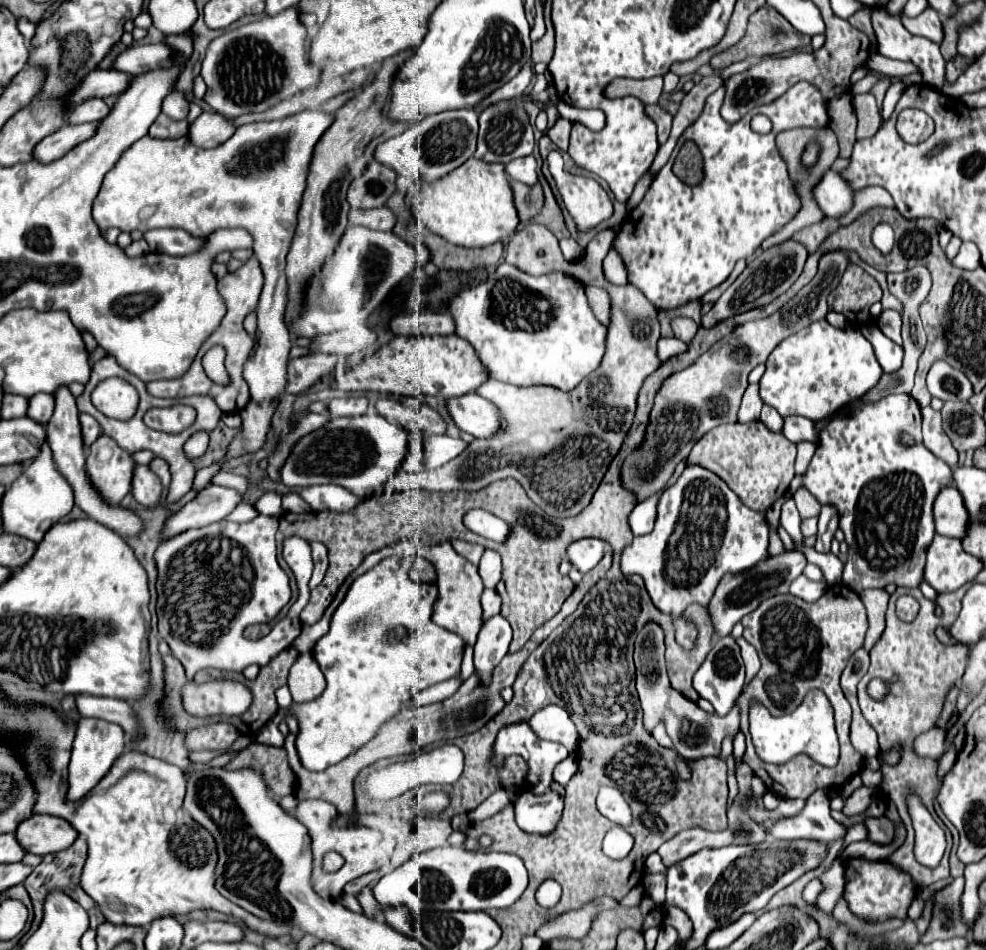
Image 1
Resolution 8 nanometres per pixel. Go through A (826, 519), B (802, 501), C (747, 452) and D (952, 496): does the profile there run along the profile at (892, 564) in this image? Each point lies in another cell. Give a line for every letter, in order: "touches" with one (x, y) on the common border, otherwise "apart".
A: touches (836, 509)
B: touches (809, 492)
C: touches (789, 484)
D: touches (932, 507)

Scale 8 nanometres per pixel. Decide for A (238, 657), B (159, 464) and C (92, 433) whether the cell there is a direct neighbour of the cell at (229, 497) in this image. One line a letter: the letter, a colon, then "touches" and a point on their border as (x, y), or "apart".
A: touches (193, 528)
B: apart
C: apart

